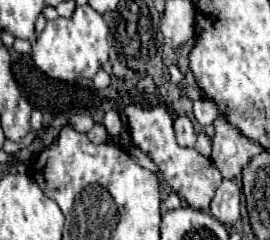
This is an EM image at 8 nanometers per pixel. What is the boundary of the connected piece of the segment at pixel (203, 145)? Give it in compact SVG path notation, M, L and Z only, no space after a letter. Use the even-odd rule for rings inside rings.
M201 132L201 134L197 136L197 142L195 142L195 148L197 148L197 152L201 152L203 156L209 158L212 150L211 138L209 138L209 136L205 134L205 132Z

